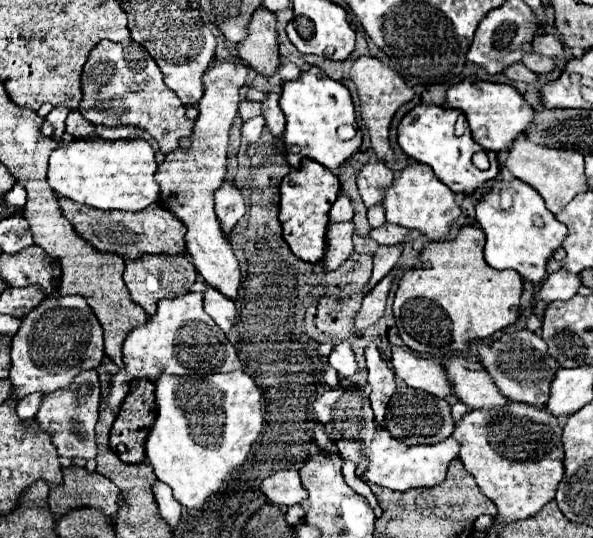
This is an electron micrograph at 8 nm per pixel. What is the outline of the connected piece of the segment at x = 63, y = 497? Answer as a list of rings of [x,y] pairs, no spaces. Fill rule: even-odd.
[[[79,466],[63,468],[61,486],[51,488],[49,508],[55,516],[61,516],[77,506],[101,508],[107,516],[117,514],[119,488],[97,472],[87,472]]]

